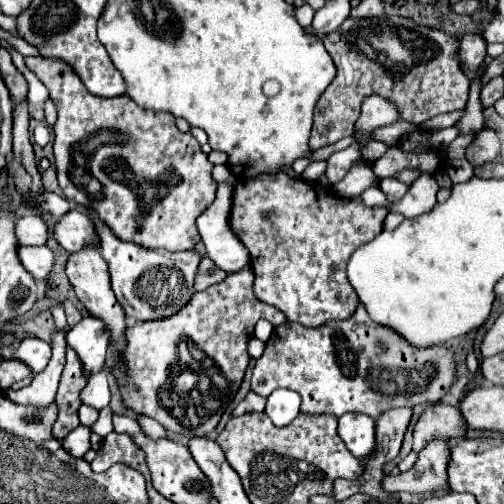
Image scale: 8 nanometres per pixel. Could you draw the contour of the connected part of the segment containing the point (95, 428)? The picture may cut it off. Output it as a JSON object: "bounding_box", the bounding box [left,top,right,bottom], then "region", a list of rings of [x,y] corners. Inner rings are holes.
{"bounding_box":[92,406,112,438],"region":[[[106,406],[100,410],[100,418],[92,424],[92,432],[96,432],[100,438],[106,438],[112,432],[112,410]]]}

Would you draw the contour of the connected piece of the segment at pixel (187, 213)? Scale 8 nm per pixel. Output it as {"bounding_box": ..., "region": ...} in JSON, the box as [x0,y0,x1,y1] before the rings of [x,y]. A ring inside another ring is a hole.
{"bounding_box":[26,58,216,252],"region":[[[26,58],[26,66],[40,78],[58,106],[58,120],[54,124],[54,158],[64,196],[78,206],[96,210],[100,220],[106,222],[124,242],[134,242],[144,248],[164,248],[170,252],[194,250],[200,242],[196,218],[212,204],[212,198],[216,198],[216,182],[210,174],[212,164],[200,150],[198,140],[190,132],[180,132],[172,114],[144,110],[128,96],[100,98],[90,94],[74,70],[60,60]],[[92,178],[98,180],[98,190],[92,190]]]}

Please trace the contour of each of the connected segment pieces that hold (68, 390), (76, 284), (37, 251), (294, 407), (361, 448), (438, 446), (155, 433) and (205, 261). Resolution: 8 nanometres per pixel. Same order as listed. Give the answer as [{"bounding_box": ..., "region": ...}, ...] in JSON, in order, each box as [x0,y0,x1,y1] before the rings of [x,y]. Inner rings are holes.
[{"bounding_box":[52,348,86,440],"region":[[[68,348],[66,366],[56,394],[58,420],[52,426],[53,436],[58,440],[64,440],[80,424],[78,417],[78,409],[81,406],[80,392],[85,386],[86,378],[84,378],[84,368],[80,366],[80,358],[72,348]]]},{"bounding_box":[66,244,126,352],"region":[[[90,244],[90,246],[84,246],[82,250],[70,254],[68,258],[68,264],[66,264],[66,276],[78,296],[78,300],[88,308],[88,312],[94,316],[94,318],[100,318],[104,320],[104,324],[112,330],[112,344],[118,352],[124,350],[126,346],[126,338],[124,338],[124,330],[126,330],[126,316],[124,316],[124,310],[122,306],[118,304],[116,296],[112,294],[112,288],[110,288],[110,278],[108,278],[108,266],[98,250],[98,246]]]},{"bounding_box":[18,246,54,280],"region":[[[20,246],[18,256],[36,280],[48,280],[54,266],[54,254],[48,246]]]},{"bounding_box":[266,388,300,426],"region":[[[278,388],[268,396],[266,414],[276,426],[288,426],[300,414],[300,396],[294,390]]]},{"bounding_box":[338,414,374,460],"region":[[[344,414],[338,418],[340,424],[340,438],[348,446],[348,450],[358,458],[364,460],[374,452],[374,420],[364,414]]]},{"bounding_box":[382,440,452,494],"region":[[[434,440],[428,442],[418,454],[416,464],[402,474],[390,474],[382,480],[382,490],[398,494],[398,492],[448,492],[446,482],[446,466],[448,466],[448,450],[452,448],[452,440]]]},{"bounding_box":[138,416,166,438],"region":[[[140,416],[138,422],[140,422],[140,426],[144,428],[144,432],[146,432],[150,438],[164,438],[164,436],[166,436],[166,430],[164,430],[156,420],[146,418],[146,416]]]},{"bounding_box":[194,256,226,292],"region":[[[202,256],[200,266],[198,266],[198,274],[196,274],[196,282],[194,282],[196,292],[202,292],[202,290],[206,290],[212,284],[222,282],[224,278],[226,278],[226,274],[222,270],[218,270],[212,260],[208,256]]]}]

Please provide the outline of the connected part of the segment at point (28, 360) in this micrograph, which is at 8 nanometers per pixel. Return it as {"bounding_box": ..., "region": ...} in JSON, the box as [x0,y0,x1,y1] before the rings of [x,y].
{"bounding_box":[12,336,52,376],"region":[[[28,336],[22,340],[20,348],[16,350],[16,354],[12,358],[18,362],[24,362],[30,368],[32,376],[36,376],[46,368],[48,360],[50,360],[50,352],[52,352],[52,348],[48,342],[34,338],[34,336]]]}

